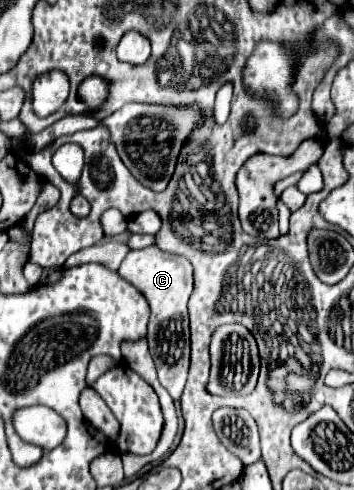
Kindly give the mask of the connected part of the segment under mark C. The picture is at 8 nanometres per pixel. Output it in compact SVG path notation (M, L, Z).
M147 247L129 251L123 259L119 273L123 279L133 283L149 301L151 305L151 319L149 319L149 353L155 361L159 381L169 391L169 395L179 401L187 369L189 369L189 313L187 301L193 293L193 267L185 257L165 253L159 247Z

